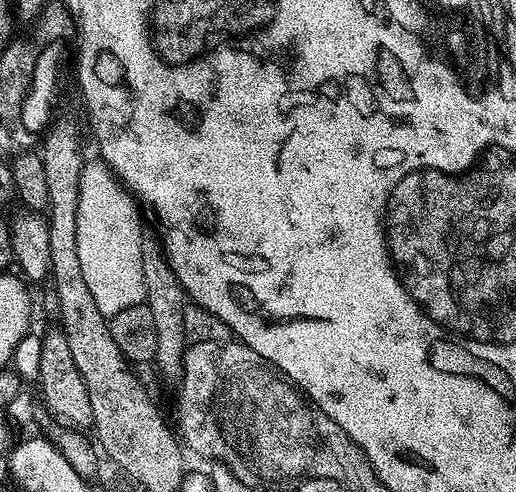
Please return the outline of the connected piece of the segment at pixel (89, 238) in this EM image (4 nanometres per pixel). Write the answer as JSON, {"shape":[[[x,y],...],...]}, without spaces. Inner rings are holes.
{"shape":[[[100,160],[86,161],[83,172],[79,176],[79,216],[75,220],[75,233],[79,239],[79,264],[83,268],[83,280],[87,280],[87,289],[91,292],[92,299],[95,300],[95,308],[99,308],[99,312],[105,315],[106,319],[115,316],[115,312],[119,312],[123,308],[131,308],[135,302],[145,301],[145,281],[143,280],[143,252],[141,251],[141,240],[143,231],[141,231],[141,218],[133,211],[135,202],[132,197],[123,189],[120,181],[114,176],[113,172]]]}

